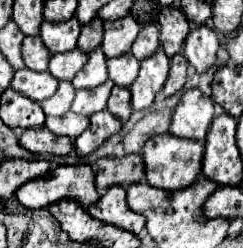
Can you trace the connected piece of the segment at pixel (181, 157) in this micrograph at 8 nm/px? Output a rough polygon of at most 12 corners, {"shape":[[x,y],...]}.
{"shape":[[153,136],[145,176],[183,190],[201,176],[203,142]]}

